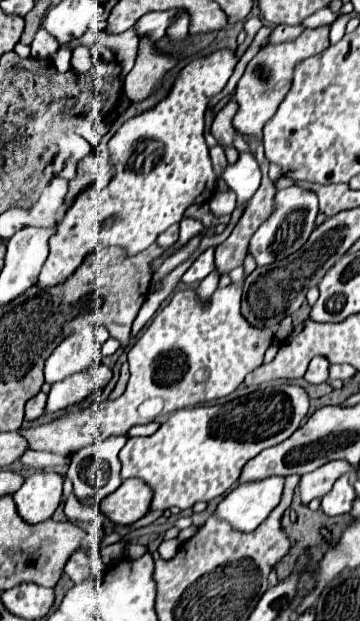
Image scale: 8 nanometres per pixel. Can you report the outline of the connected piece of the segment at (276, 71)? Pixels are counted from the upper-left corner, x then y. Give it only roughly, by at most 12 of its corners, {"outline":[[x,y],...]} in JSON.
{"outline":[[329,25],[269,43],[235,89],[233,127],[255,143],[293,69],[329,47]]}

